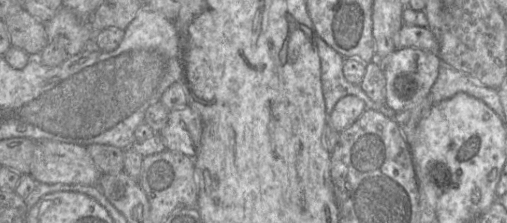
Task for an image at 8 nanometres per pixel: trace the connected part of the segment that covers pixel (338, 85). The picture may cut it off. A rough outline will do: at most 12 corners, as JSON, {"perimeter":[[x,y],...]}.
{"perimeter":[[324,40],[316,45],[321,61],[327,113],[343,97],[361,99],[368,110],[394,118],[386,104],[372,101],[343,75],[345,58]]}

